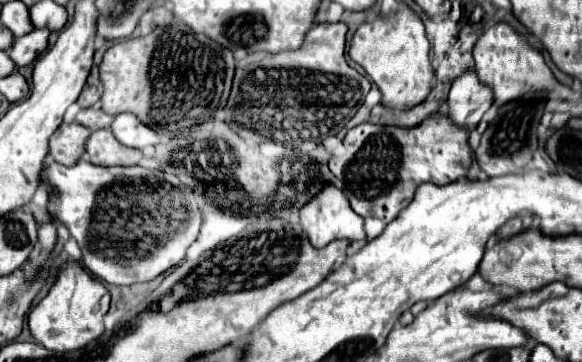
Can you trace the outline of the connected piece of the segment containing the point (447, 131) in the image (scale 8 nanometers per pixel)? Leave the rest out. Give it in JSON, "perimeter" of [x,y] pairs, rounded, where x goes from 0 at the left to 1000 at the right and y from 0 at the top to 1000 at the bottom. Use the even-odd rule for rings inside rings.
{"perimeter":[[[756,307],[704,356],[622,340],[595,373],[588,423],[567,439],[567,472],[588,506],[591,539],[619,599],[649,599],[670,616],[708,561],[718,511],[766,511],[801,489],[814,428],[804,384],[808,362],[787,351],[770,312]]]}

